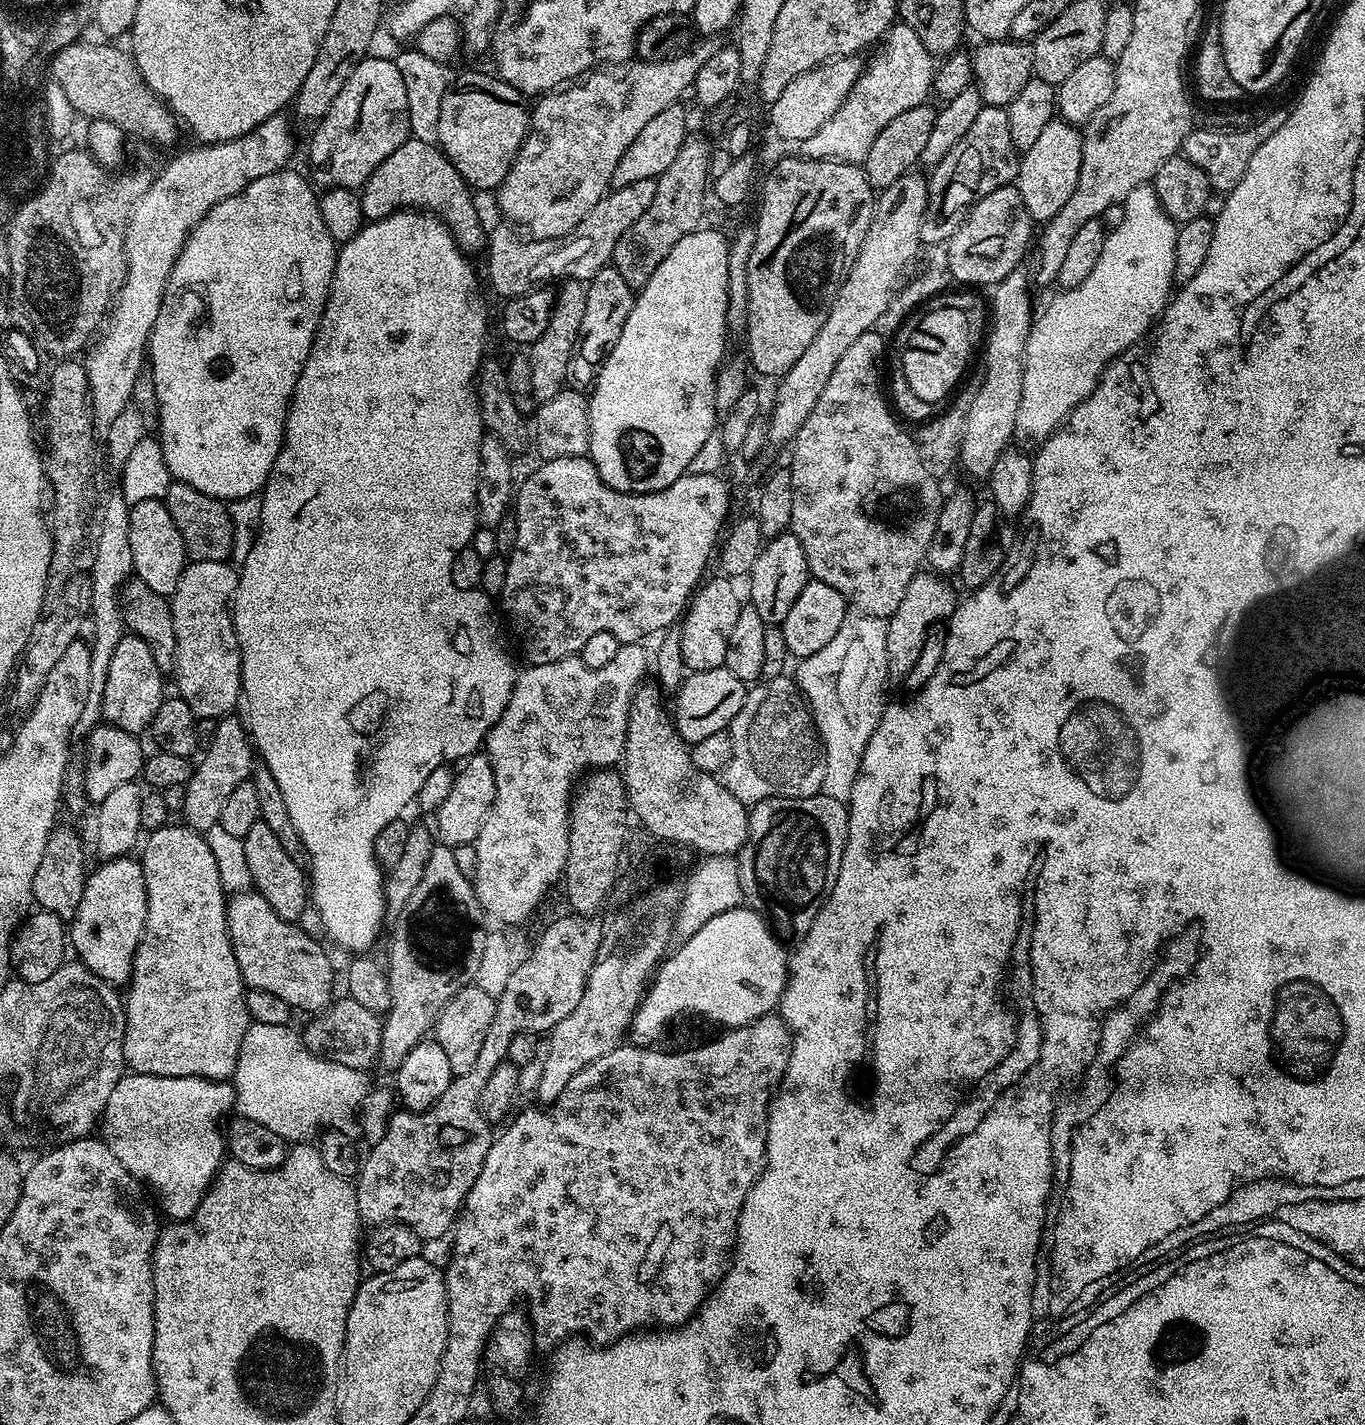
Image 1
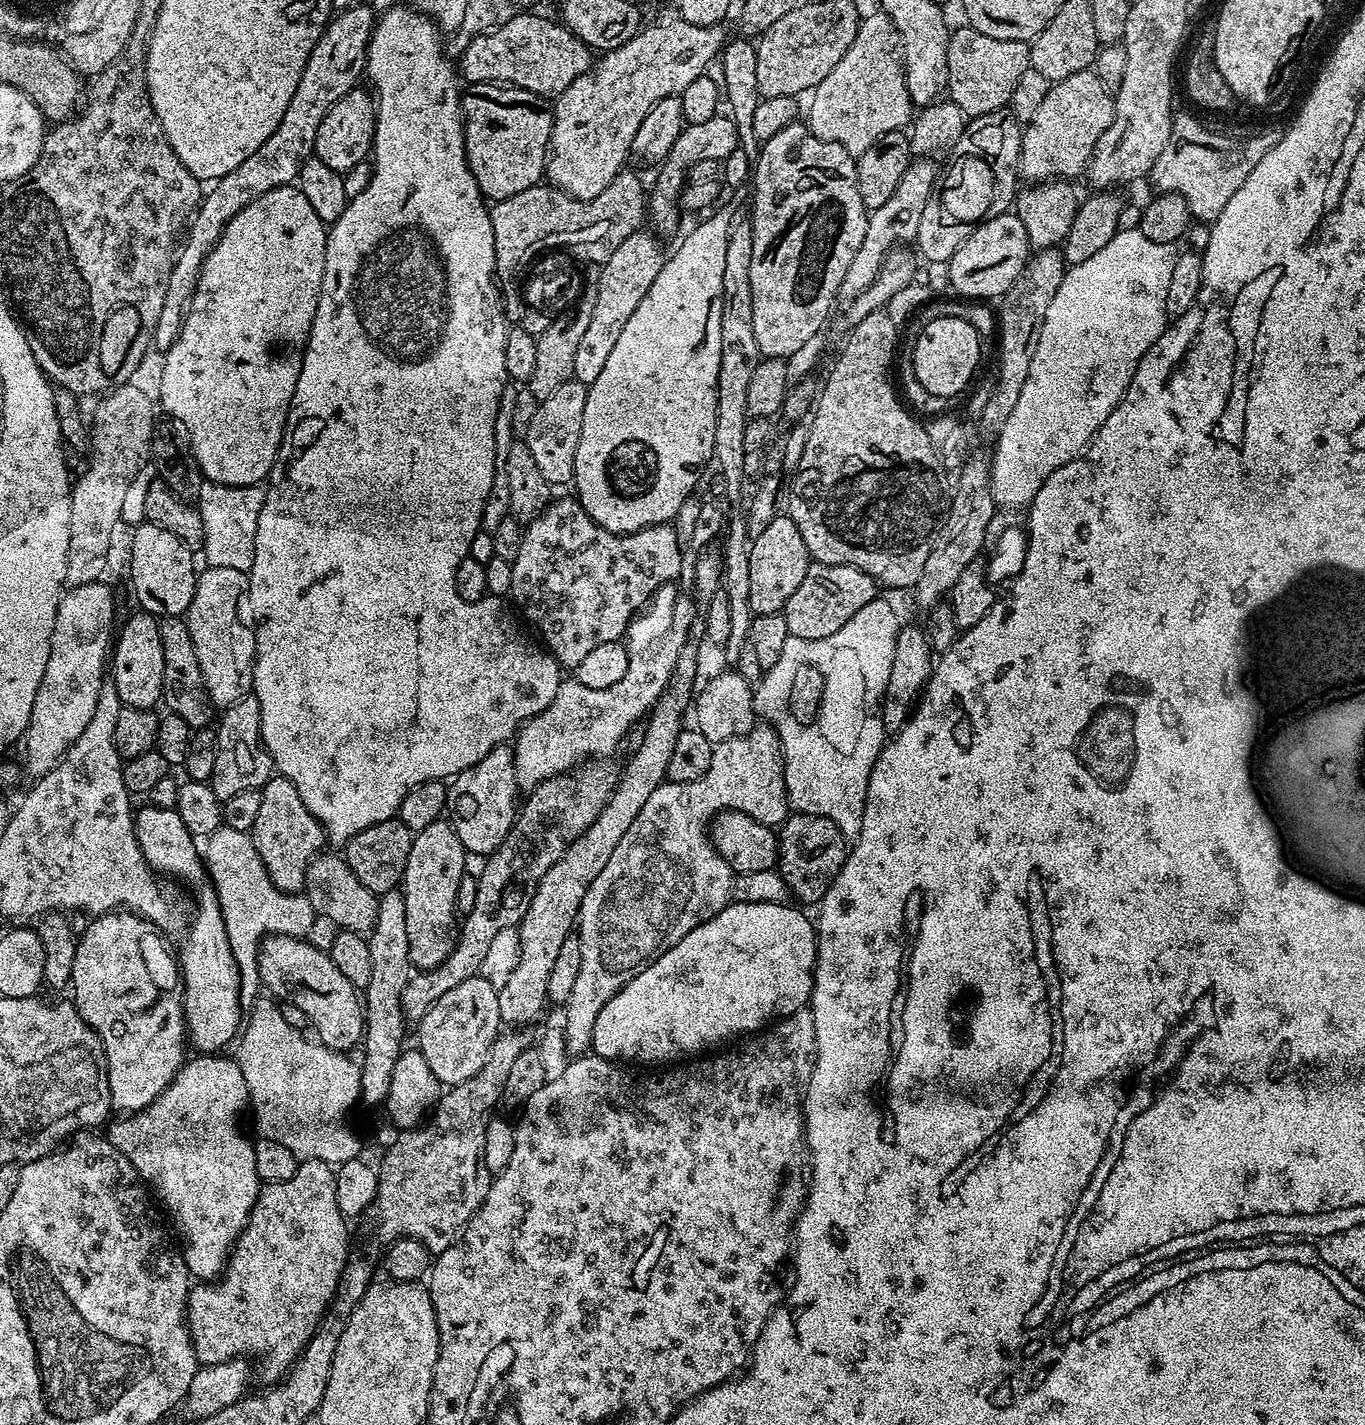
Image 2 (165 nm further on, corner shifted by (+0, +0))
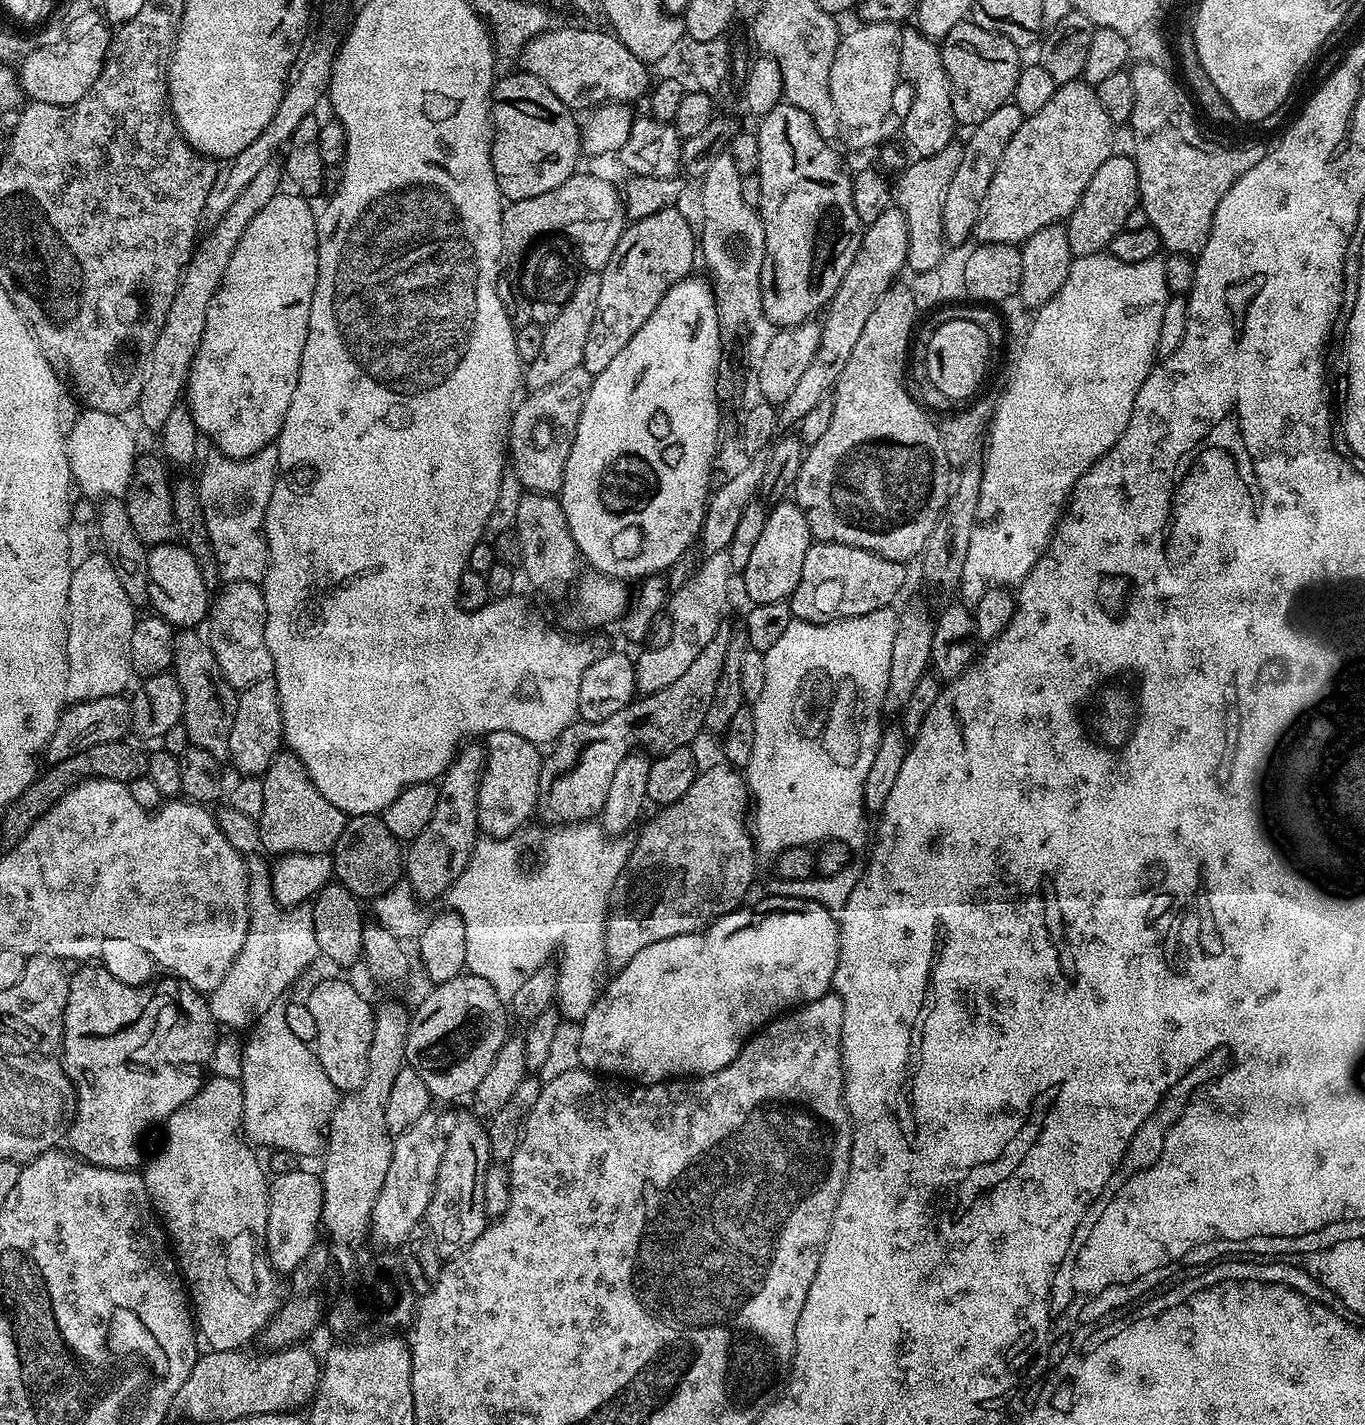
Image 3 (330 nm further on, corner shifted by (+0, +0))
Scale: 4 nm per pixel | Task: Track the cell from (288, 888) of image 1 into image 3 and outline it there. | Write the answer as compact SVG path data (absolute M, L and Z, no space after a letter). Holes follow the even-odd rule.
M281 750L270 762L263 774L264 793L266 799L262 802L262 814L258 821L260 826L260 848L263 851L283 854L290 852L326 852L331 853L332 847L338 842L338 834L342 834L346 817L334 802L326 802L322 794L318 794L318 786L310 778L306 766L291 750Z

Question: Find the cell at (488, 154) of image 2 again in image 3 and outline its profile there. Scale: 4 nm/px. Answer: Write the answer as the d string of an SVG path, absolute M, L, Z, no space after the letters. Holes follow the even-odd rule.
M517 70L509 76L501 75L496 83L492 86L492 98L490 107L492 110L492 165L494 166L494 178L500 187L501 197L505 201L521 200L522 198L534 198L534 194L546 194L546 190L554 190L558 186L562 186L562 182L566 182L566 178L576 175L580 156L582 157L582 128L572 117L573 109L569 105L559 100L558 95L554 94L554 90L539 80L534 74L525 70Z

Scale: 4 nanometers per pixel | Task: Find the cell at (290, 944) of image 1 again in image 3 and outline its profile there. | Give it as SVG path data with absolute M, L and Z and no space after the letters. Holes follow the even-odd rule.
M320 980L312 988L312 993L306 997L310 1014L318 1025L318 1038L314 1051L322 1070L326 1070L326 1078L334 1082L337 1093L347 1094L358 1090L362 1082L366 1082L366 1070L370 1070L370 1041L374 1039L374 1004L371 1004L358 989L344 980Z

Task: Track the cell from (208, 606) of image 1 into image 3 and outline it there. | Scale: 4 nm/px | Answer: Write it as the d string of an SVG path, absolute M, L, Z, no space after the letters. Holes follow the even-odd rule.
M233 580L223 585L220 593L215 593L210 604L210 619L206 628L212 631L210 643L218 666L237 690L249 688L254 682L262 682L272 676L272 655L266 646L266 602L260 584L245 580Z

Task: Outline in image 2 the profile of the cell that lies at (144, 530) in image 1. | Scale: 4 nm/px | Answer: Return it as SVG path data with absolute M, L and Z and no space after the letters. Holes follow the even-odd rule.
M143 522L135 525L132 532L132 549L128 552L128 572L132 575L132 592L143 611L151 616L184 616L190 602L194 602L194 586L198 567L192 561L193 549L187 548L170 530Z

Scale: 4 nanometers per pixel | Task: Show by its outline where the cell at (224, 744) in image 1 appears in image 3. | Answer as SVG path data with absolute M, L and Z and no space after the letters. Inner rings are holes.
M275 679L254 682L249 688L243 689L236 697L234 726L230 726L230 764L240 771L241 777L263 777L276 753L281 751L283 738L280 699Z

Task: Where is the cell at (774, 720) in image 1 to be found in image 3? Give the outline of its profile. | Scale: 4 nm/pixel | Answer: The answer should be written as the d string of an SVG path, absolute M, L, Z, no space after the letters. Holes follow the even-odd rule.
M719 763L705 772L703 769L678 802L663 805L657 811L660 813L641 830L636 845L631 845L628 860L612 888L604 927L604 954L609 969L624 968L626 962L642 950L642 946L698 932L745 903L744 895L752 884L752 874L758 861L746 823L748 786L745 777L741 773L739 776L735 767Z

